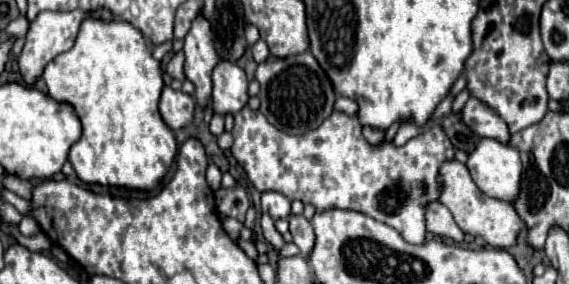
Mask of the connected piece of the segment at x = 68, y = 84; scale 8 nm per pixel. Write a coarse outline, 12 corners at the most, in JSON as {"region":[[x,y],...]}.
{"region":[[87,16],[43,70],[87,184],[151,190],[177,154],[161,64]]}

